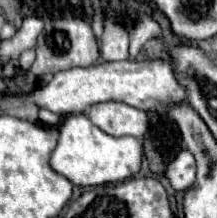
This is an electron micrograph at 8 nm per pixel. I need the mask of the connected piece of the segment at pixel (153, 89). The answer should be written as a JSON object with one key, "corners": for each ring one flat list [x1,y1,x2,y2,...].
{"corners":[[143,60,143,62,101,62,87,68,75,68,65,70,53,76,53,80,45,88,37,88,31,96,31,102,39,104,41,108,47,108,57,114,79,114,85,112,89,106,109,100,119,100,125,104,131,104,139,110,151,110,151,108,167,108,171,104,185,102,183,86,177,82,173,74,173,66,167,60]]}

